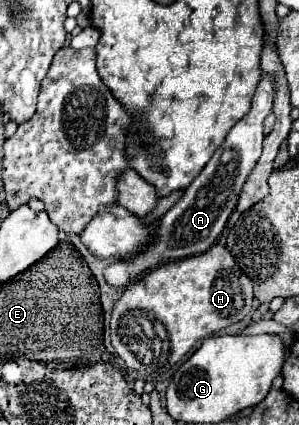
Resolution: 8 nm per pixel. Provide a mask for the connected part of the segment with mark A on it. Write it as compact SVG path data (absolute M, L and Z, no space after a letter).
M263 73L257 93L253 97L251 111L229 131L225 143L215 151L211 161L205 165L201 175L185 189L185 195L171 207L163 217L161 223L153 235L153 245L147 247L143 255L135 255L135 259L129 259L127 263L113 263L105 269L107 281L123 289L127 283L131 283L135 277L143 275L145 271L153 269L157 263L169 261L169 259L183 259L197 253L207 251L223 231L229 215L237 207L237 199L241 193L241 185L247 179L249 171L257 163L263 147L263 119L273 111L273 95L277 91L277 77L273 73Z

